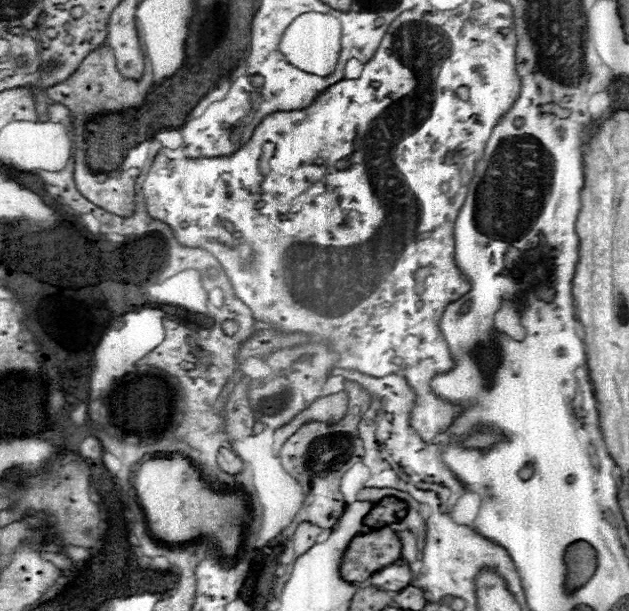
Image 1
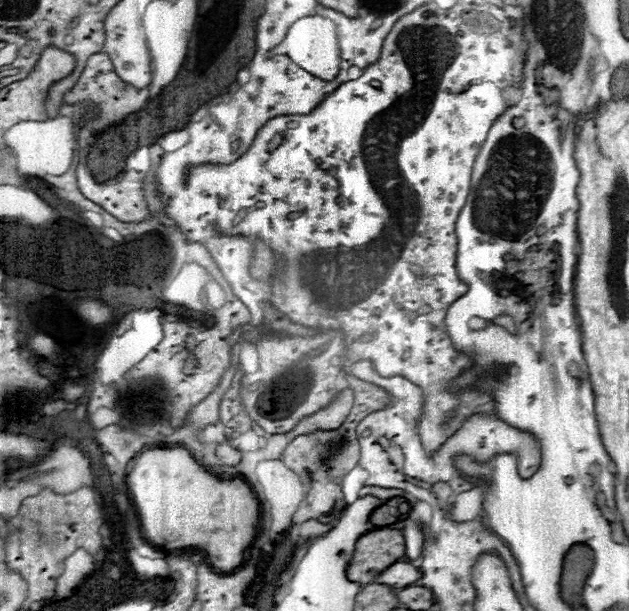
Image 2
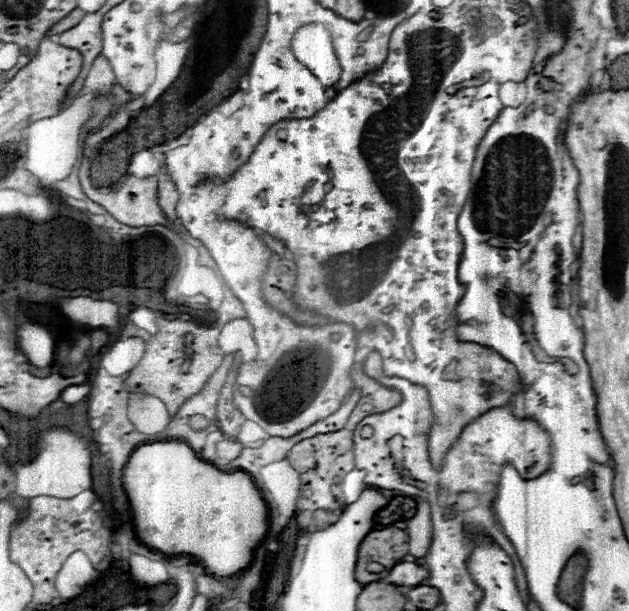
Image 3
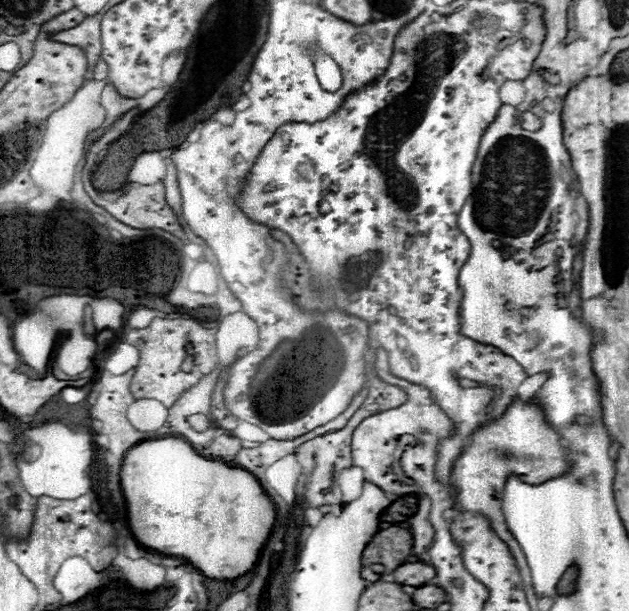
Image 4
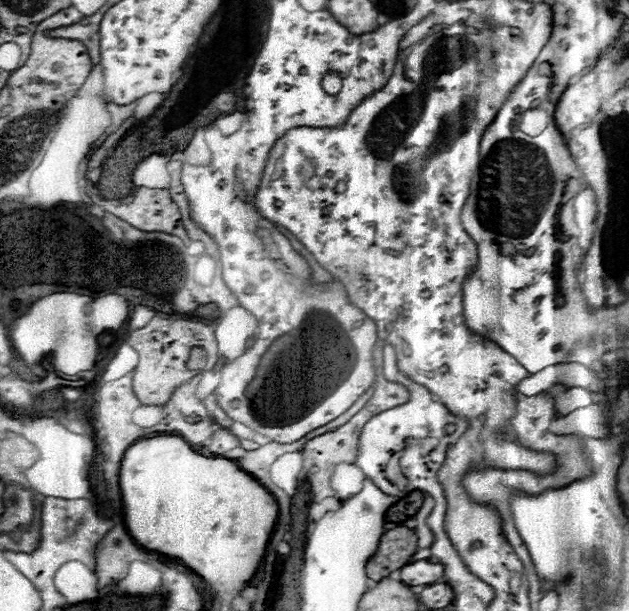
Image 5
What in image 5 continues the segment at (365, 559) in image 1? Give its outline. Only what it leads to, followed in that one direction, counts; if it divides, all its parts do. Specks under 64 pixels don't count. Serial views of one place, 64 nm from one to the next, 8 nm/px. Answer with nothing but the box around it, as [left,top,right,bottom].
[366,526,416,580]

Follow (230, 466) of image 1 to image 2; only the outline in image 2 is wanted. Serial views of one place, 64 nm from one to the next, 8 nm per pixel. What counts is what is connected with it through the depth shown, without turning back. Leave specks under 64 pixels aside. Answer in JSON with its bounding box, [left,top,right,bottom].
[218,444,240,466]

